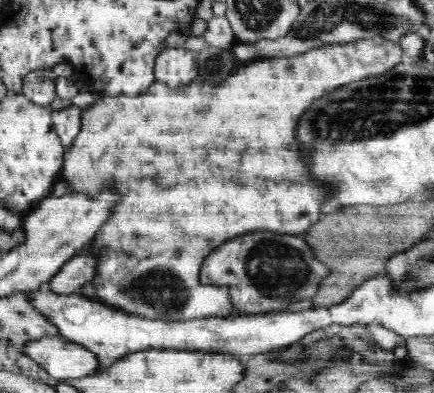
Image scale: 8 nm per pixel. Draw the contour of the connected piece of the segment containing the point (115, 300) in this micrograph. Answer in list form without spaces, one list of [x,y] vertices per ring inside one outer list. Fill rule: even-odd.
[[[381,36],[363,37],[348,43],[319,44],[315,48],[309,48],[308,51],[300,52],[299,55],[267,57],[238,64],[233,74],[227,76],[223,83],[216,85],[193,79],[185,87],[169,87],[167,84],[155,81],[143,94],[99,97],[95,100],[82,115],[82,129],[79,130],[78,137],[75,138],[69,150],[65,149],[63,169],[59,175],[59,180],[64,179],[67,187],[71,190],[81,190],[83,187],[83,192],[92,194],[97,191],[95,187],[99,187],[99,183],[107,183],[107,179],[115,179],[115,183],[119,183],[117,185],[119,190],[123,187],[123,191],[127,191],[127,193],[123,193],[123,195],[127,195],[127,199],[119,201],[119,207],[113,209],[115,213],[111,214],[111,223],[107,223],[107,227],[103,227],[103,235],[99,235],[99,239],[93,239],[83,249],[88,248],[88,251],[92,251],[96,255],[96,272],[92,279],[96,293],[94,299],[129,314],[163,321],[225,317],[237,313],[233,299],[229,297],[228,287],[201,282],[200,269],[204,259],[223,242],[239,235],[245,235],[247,231],[269,230],[281,235],[301,235],[301,233],[309,231],[309,227],[319,220],[323,191],[307,175],[307,169],[310,169],[309,161],[301,161],[299,145],[295,143],[297,119],[307,111],[307,107],[313,105],[315,99],[325,97],[325,93],[333,93],[341,86],[392,70],[401,63],[401,55],[402,47],[399,43],[393,43],[393,41]]]

